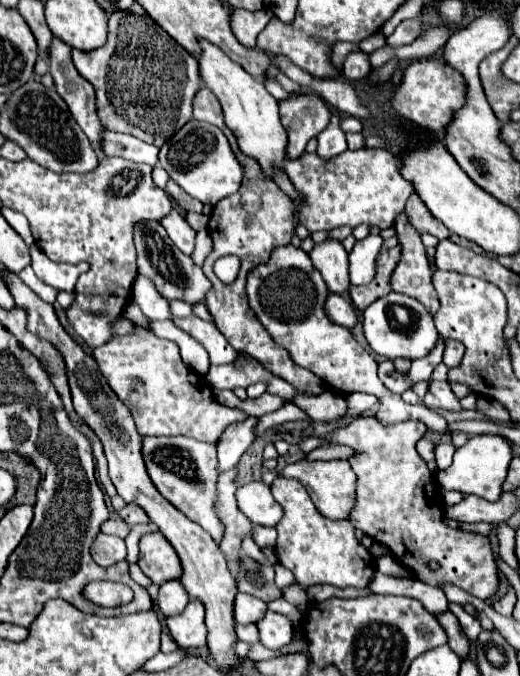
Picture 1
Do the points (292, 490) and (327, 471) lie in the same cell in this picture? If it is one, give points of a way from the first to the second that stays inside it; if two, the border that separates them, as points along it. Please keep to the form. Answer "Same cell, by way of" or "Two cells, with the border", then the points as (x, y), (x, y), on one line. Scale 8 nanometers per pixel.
Two cells, with the border (280, 474), (287, 478), (299, 480), (307, 489), (315, 508), (325, 518), (345, 523)

